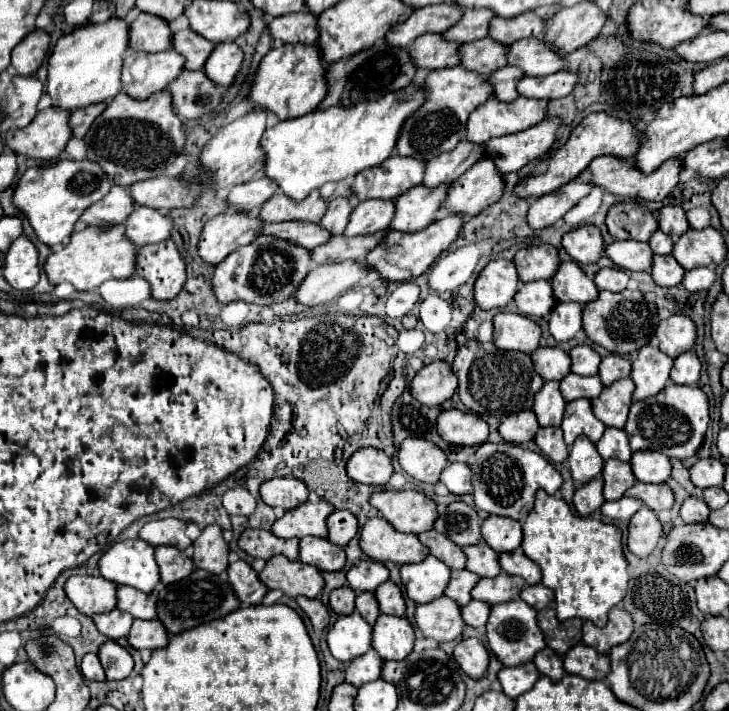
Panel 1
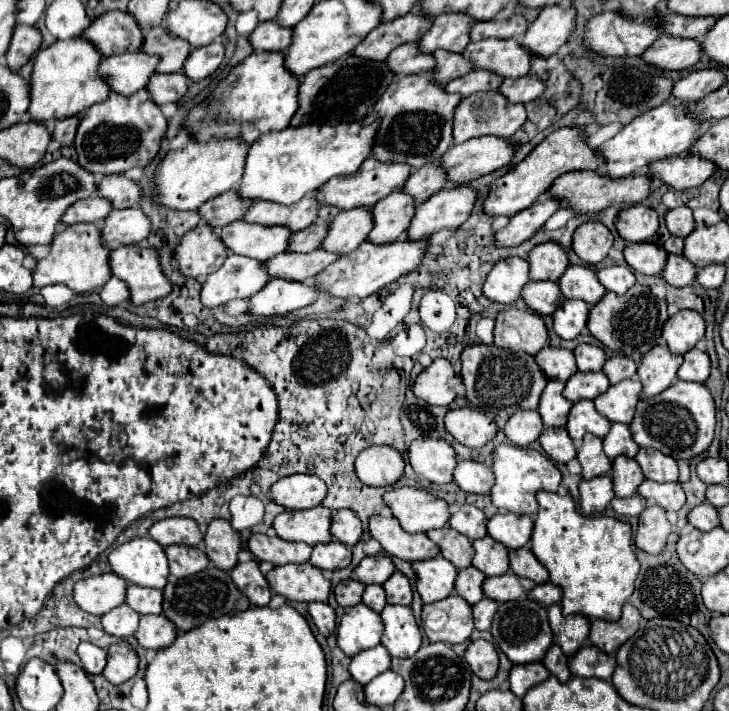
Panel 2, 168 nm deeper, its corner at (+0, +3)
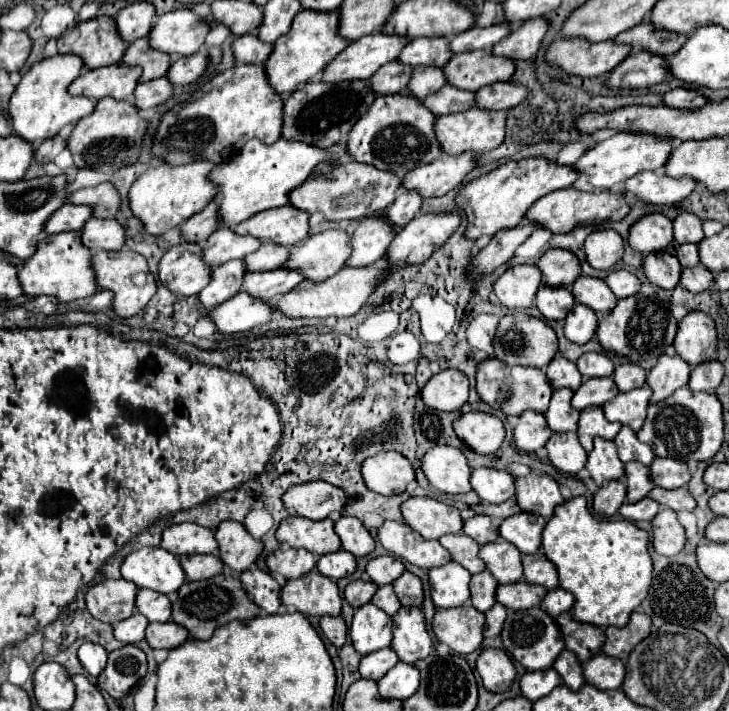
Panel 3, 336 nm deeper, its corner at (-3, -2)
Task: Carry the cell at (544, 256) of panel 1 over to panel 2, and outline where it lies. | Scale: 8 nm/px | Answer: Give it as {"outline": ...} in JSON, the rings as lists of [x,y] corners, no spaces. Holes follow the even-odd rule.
{"outline":[[[542,242],[528,254],[530,280],[558,280],[568,268],[566,250],[556,242]]]}

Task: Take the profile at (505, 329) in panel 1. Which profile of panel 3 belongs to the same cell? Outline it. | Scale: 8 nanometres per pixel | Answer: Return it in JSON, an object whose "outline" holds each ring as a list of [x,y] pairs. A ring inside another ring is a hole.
{"outline":[[[511,313],[505,315],[499,321],[495,339],[493,339],[493,349],[495,357],[507,365],[523,365],[523,367],[547,367],[549,361],[557,353],[557,335],[555,331],[541,319],[525,315],[525,313]]]}

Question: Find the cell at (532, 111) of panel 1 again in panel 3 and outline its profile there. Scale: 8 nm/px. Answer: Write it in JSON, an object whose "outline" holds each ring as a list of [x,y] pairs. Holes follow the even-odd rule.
{"outline":[[[469,109],[463,113],[451,113],[435,121],[435,135],[441,145],[441,151],[447,155],[461,155],[465,151],[471,151],[473,155],[483,155],[503,143],[505,119],[507,119],[507,111],[483,113],[481,109]]]}

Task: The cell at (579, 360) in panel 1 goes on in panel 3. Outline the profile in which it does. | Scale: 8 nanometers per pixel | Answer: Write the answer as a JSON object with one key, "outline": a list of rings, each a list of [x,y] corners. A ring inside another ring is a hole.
{"outline":[[[583,353],[577,359],[577,367],[583,377],[611,377],[615,365],[603,353]]]}

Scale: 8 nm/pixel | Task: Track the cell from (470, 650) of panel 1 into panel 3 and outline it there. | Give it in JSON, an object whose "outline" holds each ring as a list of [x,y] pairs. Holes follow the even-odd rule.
{"outline":[[[483,649],[477,659],[477,673],[491,693],[501,693],[511,687],[515,679],[515,665],[509,659],[507,651],[501,649]]]}

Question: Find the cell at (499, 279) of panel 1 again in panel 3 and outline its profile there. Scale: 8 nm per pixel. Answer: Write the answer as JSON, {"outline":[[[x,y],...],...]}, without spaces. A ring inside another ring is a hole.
{"outline":[[[515,265],[495,283],[495,295],[509,309],[525,309],[535,301],[541,285],[541,271],[535,265]]]}

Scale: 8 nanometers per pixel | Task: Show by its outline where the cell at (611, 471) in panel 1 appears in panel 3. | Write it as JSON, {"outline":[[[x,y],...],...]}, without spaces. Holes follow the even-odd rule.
{"outline":[[[639,461],[625,463],[625,477],[627,477],[627,501],[635,503],[647,497],[647,493],[655,487],[655,483],[649,479],[651,471],[649,467],[641,465]]]}

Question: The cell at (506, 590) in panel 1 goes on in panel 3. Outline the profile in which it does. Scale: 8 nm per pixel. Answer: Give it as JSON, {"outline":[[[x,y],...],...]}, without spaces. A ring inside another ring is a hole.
{"outline":[[[517,581],[513,585],[499,585],[497,587],[497,601],[507,609],[531,609],[543,601],[547,589],[541,585],[531,585],[527,581]]]}

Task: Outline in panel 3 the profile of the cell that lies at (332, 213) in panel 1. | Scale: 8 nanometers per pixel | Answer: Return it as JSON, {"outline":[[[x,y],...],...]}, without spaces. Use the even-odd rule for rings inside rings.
{"outline":[[[263,243],[255,253],[247,255],[243,259],[247,271],[273,271],[287,261],[289,249],[283,249],[281,245],[275,243]]]}

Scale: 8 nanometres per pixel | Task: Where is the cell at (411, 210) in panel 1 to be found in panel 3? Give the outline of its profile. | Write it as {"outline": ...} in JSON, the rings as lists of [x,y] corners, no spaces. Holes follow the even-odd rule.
{"outline":[[[385,217],[361,219],[361,223],[351,235],[351,241],[349,241],[351,255],[345,261],[345,267],[367,267],[379,261],[385,255],[397,231],[399,227],[389,225]]]}

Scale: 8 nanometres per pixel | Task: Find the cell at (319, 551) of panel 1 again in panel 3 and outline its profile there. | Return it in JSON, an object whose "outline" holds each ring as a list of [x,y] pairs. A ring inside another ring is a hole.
{"outline":[[[339,549],[337,553],[329,553],[329,555],[321,555],[317,561],[317,569],[321,575],[337,581],[341,577],[349,577],[353,575],[357,563],[355,557],[343,549]]]}

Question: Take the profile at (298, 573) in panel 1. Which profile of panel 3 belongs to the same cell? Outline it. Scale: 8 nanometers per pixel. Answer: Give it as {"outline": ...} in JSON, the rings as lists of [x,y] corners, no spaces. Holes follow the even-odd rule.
{"outline":[[[319,571],[307,573],[307,577],[291,579],[281,589],[281,601],[287,607],[295,607],[305,615],[341,615],[341,595],[337,583],[323,577]]]}

